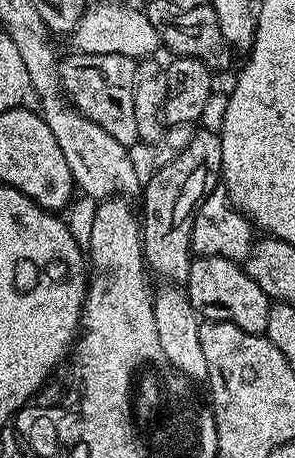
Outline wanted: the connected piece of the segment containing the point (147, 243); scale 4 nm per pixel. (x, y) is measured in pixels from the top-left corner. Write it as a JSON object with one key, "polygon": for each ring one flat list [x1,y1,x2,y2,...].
{"polygon":[[198,128,193,138,187,144,186,150,180,152,171,163,158,168,150,181,143,185,145,202,139,205,139,224,141,226,141,252,145,255,145,264,148,272,157,277,165,277,169,283,185,283,189,279,189,263,191,260,191,227,193,217,201,206,201,200,208,193,218,188,221,181,221,164,223,163,223,147,221,146,220,132]]}

